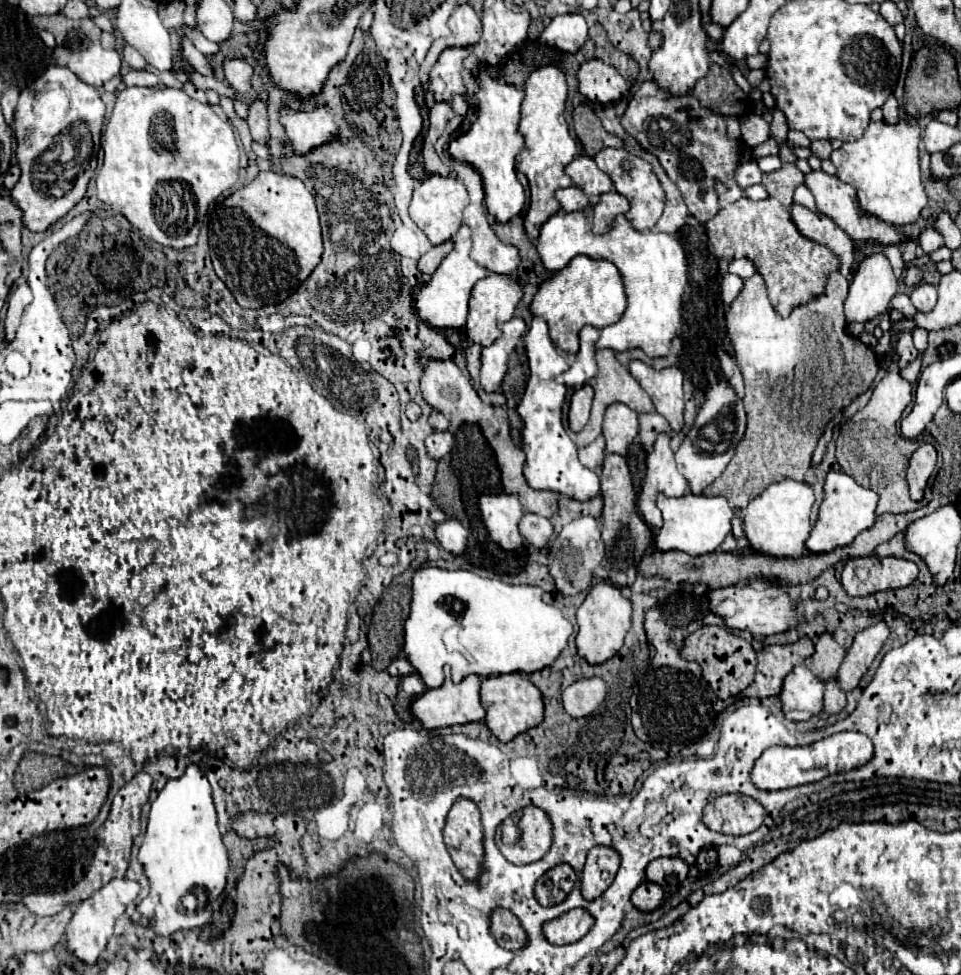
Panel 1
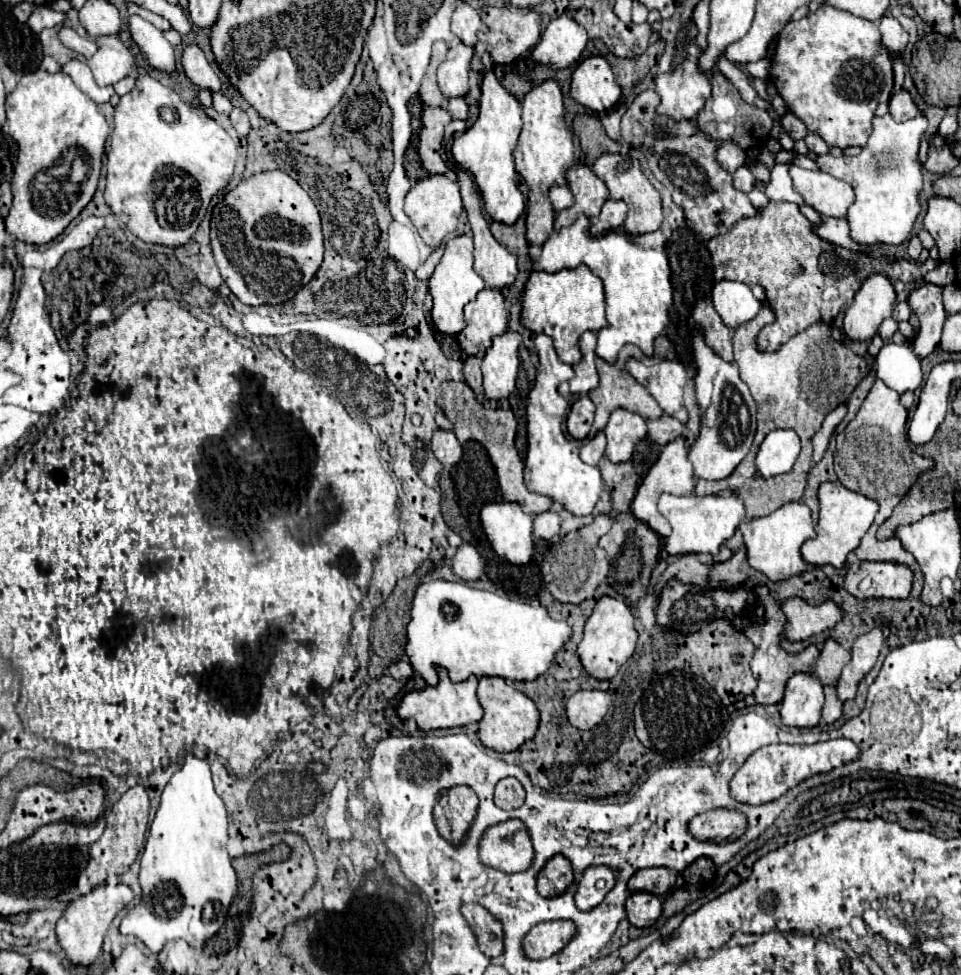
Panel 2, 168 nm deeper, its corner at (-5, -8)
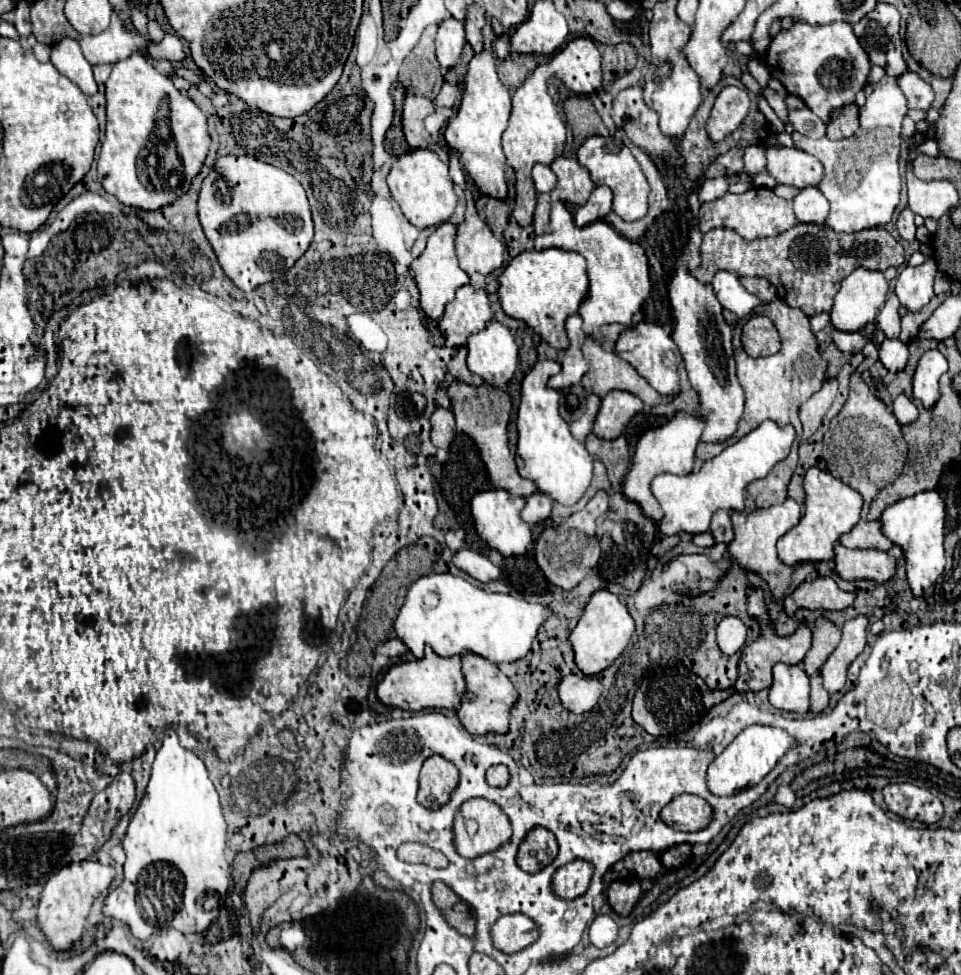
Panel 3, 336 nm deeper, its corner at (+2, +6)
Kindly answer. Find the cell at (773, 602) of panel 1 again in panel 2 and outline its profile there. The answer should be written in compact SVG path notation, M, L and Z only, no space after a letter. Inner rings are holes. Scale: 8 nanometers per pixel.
M794 597L782 603L786 615L786 637L790 641L802 641L810 635L832 629L842 619L842 609L834 601L824 601L822 605L808 605L804 599Z

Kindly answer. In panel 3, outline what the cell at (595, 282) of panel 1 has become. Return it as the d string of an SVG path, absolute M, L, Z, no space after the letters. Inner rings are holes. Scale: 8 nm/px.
M565 249L525 251L505 267L505 271L499 277L499 283L501 307L509 317L525 321L551 347L559 351L569 347L565 319L579 313L579 305L585 301L589 293L585 257Z

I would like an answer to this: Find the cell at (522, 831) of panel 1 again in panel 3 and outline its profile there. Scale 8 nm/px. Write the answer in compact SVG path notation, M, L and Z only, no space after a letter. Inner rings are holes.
M487 799L467 801L467 803L461 807L461 811L457 813L457 817L455 817L453 831L455 831L457 851L459 851L463 857L467 857L467 859L475 859L475 857L479 857L479 855L493 853L495 849L499 849L499 847L503 847L505 843L509 843L509 841L511 841L511 835L513 835L509 817L503 813L501 807L497 807L495 803L491 803L491 801L487 801Z

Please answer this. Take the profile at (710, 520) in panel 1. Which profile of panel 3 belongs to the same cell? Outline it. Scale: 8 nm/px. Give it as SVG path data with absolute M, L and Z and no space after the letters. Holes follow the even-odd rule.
M763 421L743 439L723 449L723 453L719 453L711 461L705 461L697 473L685 477L669 473L657 475L651 483L651 491L665 513L665 517L659 521L659 531L663 535L679 535L679 533L697 535L709 531L711 517L717 509L743 511L745 487L751 481L765 477L777 463L781 463L789 455L793 439L795 439L793 425L779 427L775 421Z

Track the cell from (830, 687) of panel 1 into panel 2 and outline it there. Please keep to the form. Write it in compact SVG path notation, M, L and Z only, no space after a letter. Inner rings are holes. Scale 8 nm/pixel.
M824 687L824 695L826 695L826 703L822 707L822 721L830 725L842 715L842 701L836 697L834 687Z

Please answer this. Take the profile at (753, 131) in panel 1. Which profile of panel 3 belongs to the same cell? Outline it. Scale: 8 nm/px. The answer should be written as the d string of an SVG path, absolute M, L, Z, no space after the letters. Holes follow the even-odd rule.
M795 147L767 149L767 171L777 179L777 183L799 189L817 187L825 177L821 161Z

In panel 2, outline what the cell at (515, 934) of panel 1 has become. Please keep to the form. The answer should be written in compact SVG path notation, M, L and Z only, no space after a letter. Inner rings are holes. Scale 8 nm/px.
M464 903L460 907L464 919L468 921L468 925L472 927L476 939L478 939L478 947L484 955L488 955L490 959L498 957L504 949L502 945L502 925L496 917L492 917L484 907L480 907L478 903Z

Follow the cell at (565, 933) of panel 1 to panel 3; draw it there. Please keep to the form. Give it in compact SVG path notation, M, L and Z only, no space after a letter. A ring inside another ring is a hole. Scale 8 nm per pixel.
M511 913L501 917L493 925L493 943L503 953L517 953L539 939L539 927L531 917L523 913Z

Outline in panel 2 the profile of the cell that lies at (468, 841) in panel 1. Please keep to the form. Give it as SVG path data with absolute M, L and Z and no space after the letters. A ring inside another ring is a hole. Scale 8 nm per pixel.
M468 785L448 789L448 805L434 807L434 823L438 833L452 843L458 843L470 829L478 809L478 797Z

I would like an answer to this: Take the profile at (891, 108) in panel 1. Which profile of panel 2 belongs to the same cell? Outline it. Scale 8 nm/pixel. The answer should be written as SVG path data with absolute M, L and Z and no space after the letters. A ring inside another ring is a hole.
M900 89L890 99L890 115L894 119L898 119L898 121L906 121L906 119L922 115L922 111L916 107L916 103L910 97L910 93L906 89Z

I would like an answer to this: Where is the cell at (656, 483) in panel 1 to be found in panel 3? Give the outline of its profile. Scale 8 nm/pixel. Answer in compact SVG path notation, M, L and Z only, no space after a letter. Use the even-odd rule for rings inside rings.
M677 413L671 421L667 421L665 425L647 431L635 449L635 457L631 461L631 469L625 477L623 483L623 495L629 501L635 501L637 505L641 505L643 513L653 519L653 521L661 521L663 511L659 507L659 503L655 501L649 485L653 481L653 477L661 475L661 473L675 473L675 475L689 475L693 471L693 463L695 463L695 447L699 443L703 431L703 421L697 415L687 415L687 413Z

